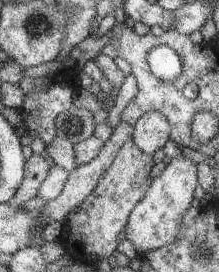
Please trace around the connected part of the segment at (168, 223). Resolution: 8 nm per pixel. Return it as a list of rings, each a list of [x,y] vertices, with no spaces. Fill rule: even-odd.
[[[183,154],[166,161],[165,171],[152,179],[149,191],[135,205],[127,221],[126,239],[133,243],[138,255],[154,252],[163,245],[174,244],[178,238],[179,225],[182,224],[187,209],[192,207],[191,201],[195,199],[193,191],[197,189],[197,164]]]

